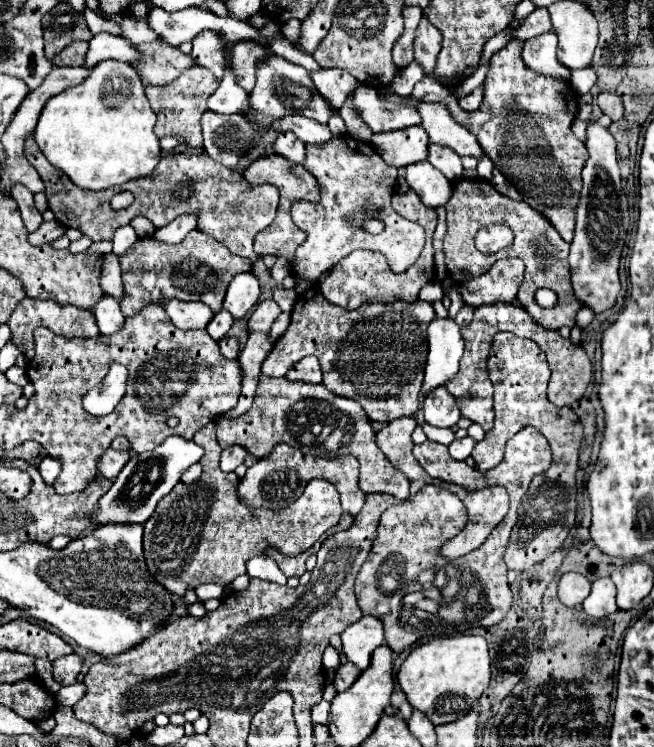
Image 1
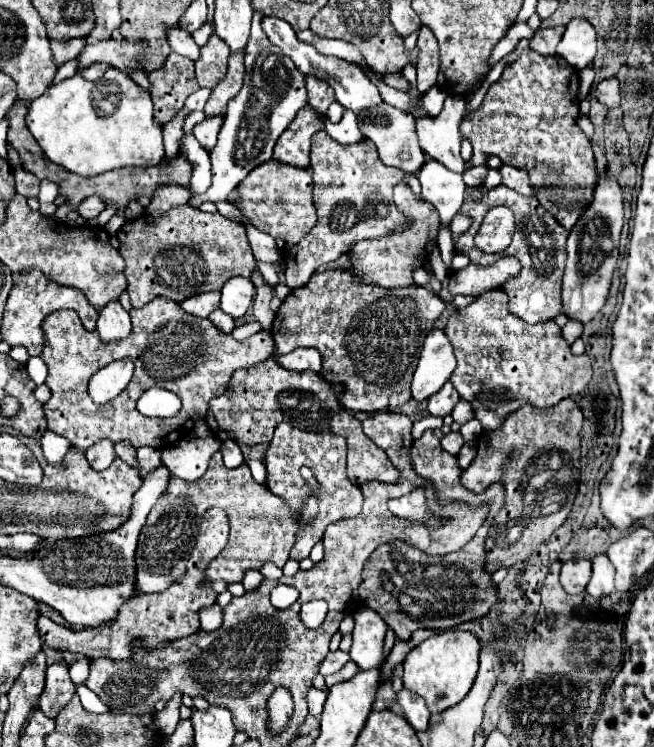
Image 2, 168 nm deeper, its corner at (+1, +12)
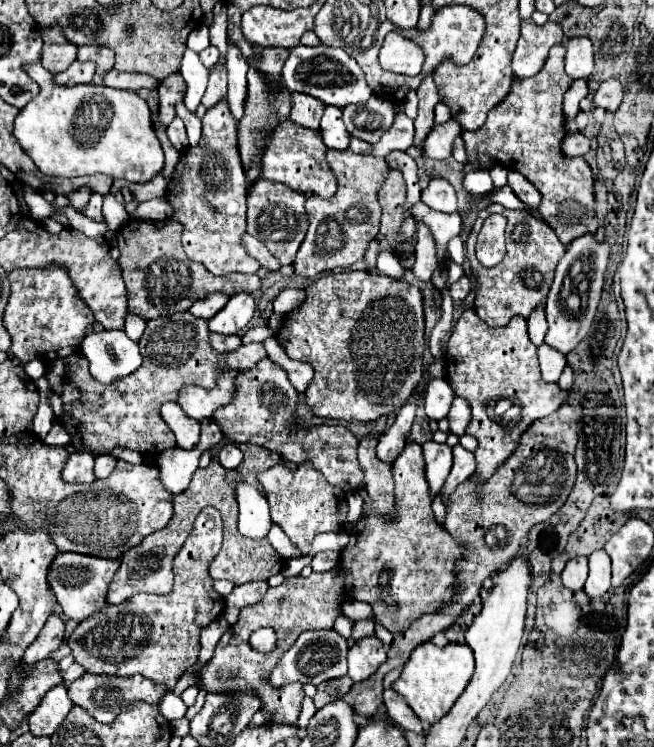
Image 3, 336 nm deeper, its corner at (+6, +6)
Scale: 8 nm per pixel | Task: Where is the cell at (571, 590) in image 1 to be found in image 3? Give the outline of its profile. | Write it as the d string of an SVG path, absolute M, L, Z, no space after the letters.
M576 556L570 558L564 572L562 572L562 582L570 590L582 590L588 574L588 558L586 556Z

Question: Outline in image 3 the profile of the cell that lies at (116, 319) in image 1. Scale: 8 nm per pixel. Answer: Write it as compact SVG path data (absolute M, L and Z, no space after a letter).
M98 330L84 338L82 354L88 360L90 374L102 384L114 384L136 372L142 364L138 344L124 330Z

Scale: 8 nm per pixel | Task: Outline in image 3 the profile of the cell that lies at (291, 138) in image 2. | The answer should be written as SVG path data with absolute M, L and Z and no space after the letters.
M284 120L274 130L270 146L266 150L266 166L262 168L262 178L280 182L300 194L332 198L336 194L336 176L326 162L326 146L318 130L302 130L294 122Z

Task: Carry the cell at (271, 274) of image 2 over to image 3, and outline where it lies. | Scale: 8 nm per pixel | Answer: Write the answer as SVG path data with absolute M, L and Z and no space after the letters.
M222 100L220 104L210 108L202 118L200 144L196 148L184 150L180 154L180 160L176 164L176 170L174 170L174 176L170 182L170 194L174 196L174 198L170 198L170 206L174 210L172 218L184 226L184 232L182 232L184 252L190 260L200 262L214 276L226 276L232 272L254 274L260 268L258 260L254 260L242 244L242 236L246 234L246 176L244 176L240 152L238 152L236 128L238 128L238 124L234 122L234 118L230 118L226 100Z

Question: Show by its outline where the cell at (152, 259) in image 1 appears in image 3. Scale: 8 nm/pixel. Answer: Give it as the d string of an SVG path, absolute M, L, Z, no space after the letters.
M172 218L168 220L130 220L126 226L122 226L116 232L118 238L118 248L120 248L120 266L124 272L124 284L126 284L126 296L128 296L128 310L144 320L152 320L152 318L160 318L160 316L170 316L176 312L186 312L198 298L210 294L210 292L224 292L228 296L232 294L240 294L240 292L256 292L260 286L260 278L258 276L250 276L250 274L228 274L228 276L214 276L210 274L204 266L198 266L196 262L190 262L182 250L180 244L180 234L182 228L178 226L178 222L174 222Z

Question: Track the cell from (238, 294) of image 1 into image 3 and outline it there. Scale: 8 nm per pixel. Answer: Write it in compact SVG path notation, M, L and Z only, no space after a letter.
M234 294L230 296L230 302L214 316L208 320L210 332L216 334L238 334L242 328L248 326L252 314L254 314L256 302L252 294Z

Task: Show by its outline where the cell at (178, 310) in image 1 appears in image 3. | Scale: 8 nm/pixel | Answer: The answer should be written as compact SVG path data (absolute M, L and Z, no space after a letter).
M206 294L198 302L194 302L190 312L198 318L210 320L218 310L222 310L222 306L226 306L228 300L230 300L230 296L226 296L226 294Z

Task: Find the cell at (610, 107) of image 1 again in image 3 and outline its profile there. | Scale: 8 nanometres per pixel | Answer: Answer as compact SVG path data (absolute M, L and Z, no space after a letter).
M610 78L610 80L602 82L600 88L596 90L596 94L594 94L594 104L596 104L596 106L602 106L602 108L606 108L606 110L610 110L610 112L614 112L614 110L620 106L622 96L624 96L622 84L620 84L618 80Z

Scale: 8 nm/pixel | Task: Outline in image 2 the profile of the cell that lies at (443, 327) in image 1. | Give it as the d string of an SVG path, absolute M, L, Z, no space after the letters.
M433 328L423 344L421 358L413 376L411 394L415 400L425 400L433 396L455 370L453 344L447 338L445 330Z

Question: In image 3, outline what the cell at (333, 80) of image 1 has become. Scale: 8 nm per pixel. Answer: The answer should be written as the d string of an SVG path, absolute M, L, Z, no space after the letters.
M292 94L292 110L288 120L302 128L312 128L318 130L320 118L324 112L324 104L318 102L316 98L310 98L308 94Z

